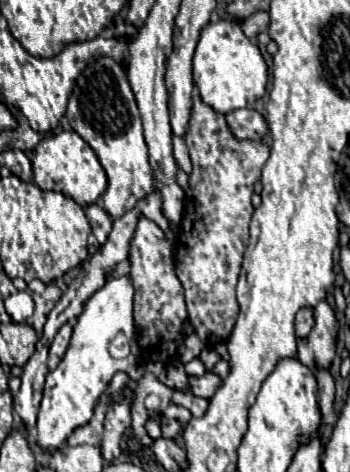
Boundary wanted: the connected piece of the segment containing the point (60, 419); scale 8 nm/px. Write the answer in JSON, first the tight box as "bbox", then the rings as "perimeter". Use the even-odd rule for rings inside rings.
{"bbox":[37,271,145,451],"perimeter":[[[109,271],[105,275],[105,285],[95,291],[87,301],[73,325],[73,335],[69,347],[57,365],[45,379],[43,399],[37,413],[37,443],[45,451],[53,451],[65,445],[71,431],[87,423],[93,415],[93,407],[107,389],[107,383],[117,371],[125,371],[133,381],[145,375],[145,363],[139,357],[137,327],[133,319],[133,285],[127,275],[117,275]],[[123,333],[131,343],[131,353],[125,359],[113,359],[109,355],[109,343]]]}

